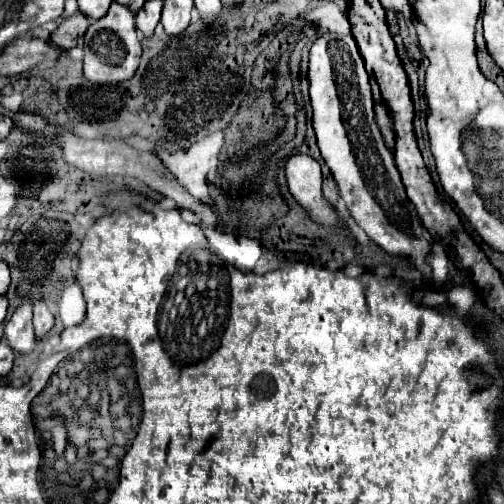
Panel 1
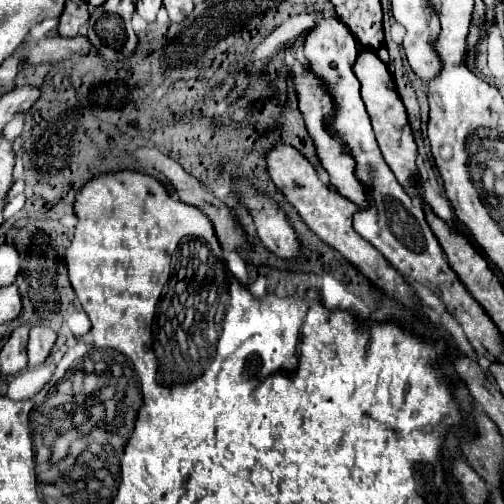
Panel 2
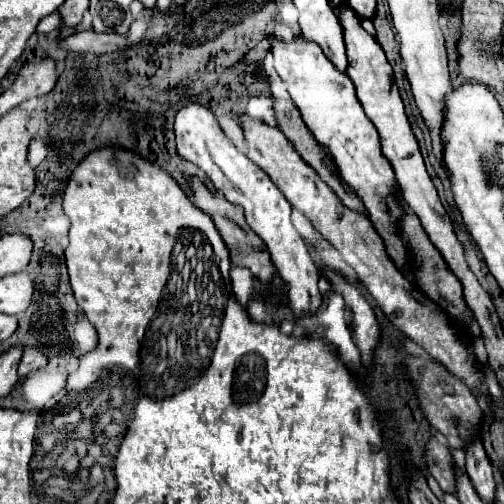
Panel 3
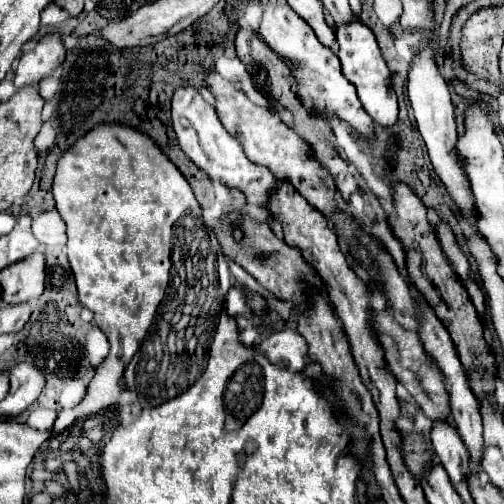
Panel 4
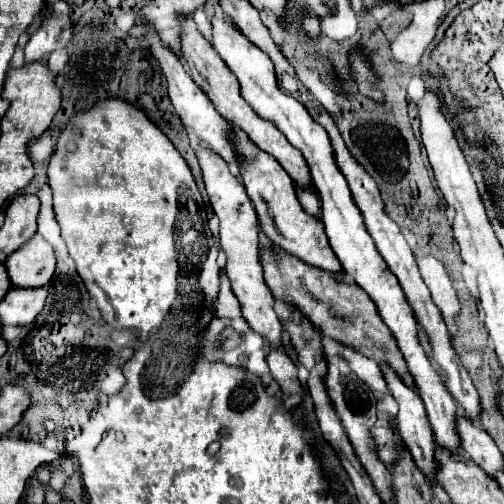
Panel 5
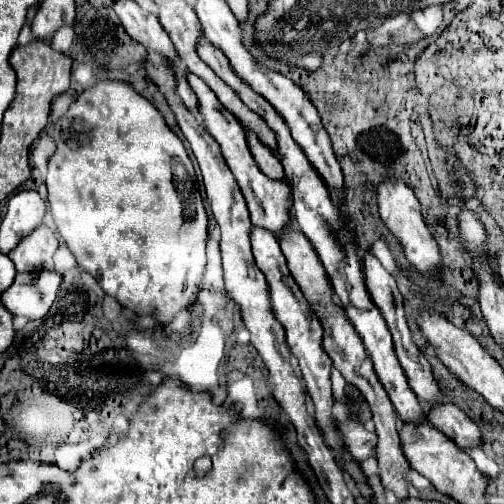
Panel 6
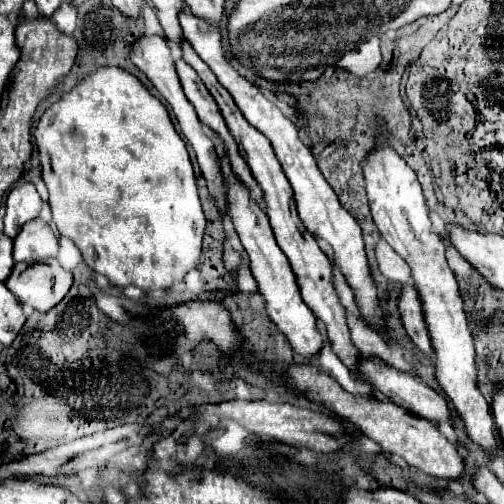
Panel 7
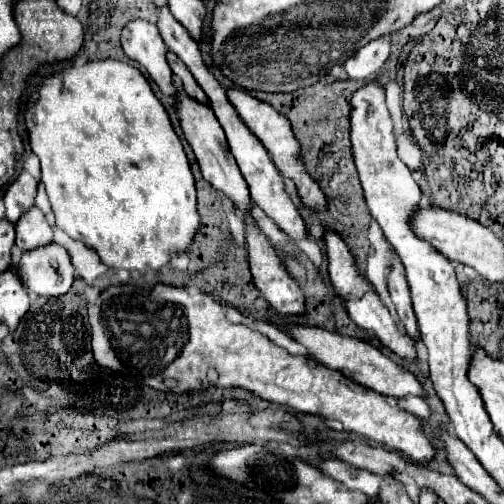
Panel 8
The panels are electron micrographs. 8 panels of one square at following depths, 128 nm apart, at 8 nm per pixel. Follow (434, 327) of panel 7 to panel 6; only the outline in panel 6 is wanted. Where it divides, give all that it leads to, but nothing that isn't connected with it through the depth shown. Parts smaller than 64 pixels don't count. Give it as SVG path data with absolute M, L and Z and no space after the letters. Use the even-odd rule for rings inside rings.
M382 180L378 186L378 206L380 206L380 216L386 222L386 226L390 228L390 232L400 240L400 244L404 246L404 254L406 258L420 270L426 274L434 274L440 266L440 250L436 240L430 236L430 230L420 214L420 204L418 198L414 196L412 188L408 184L404 184L402 180Z

